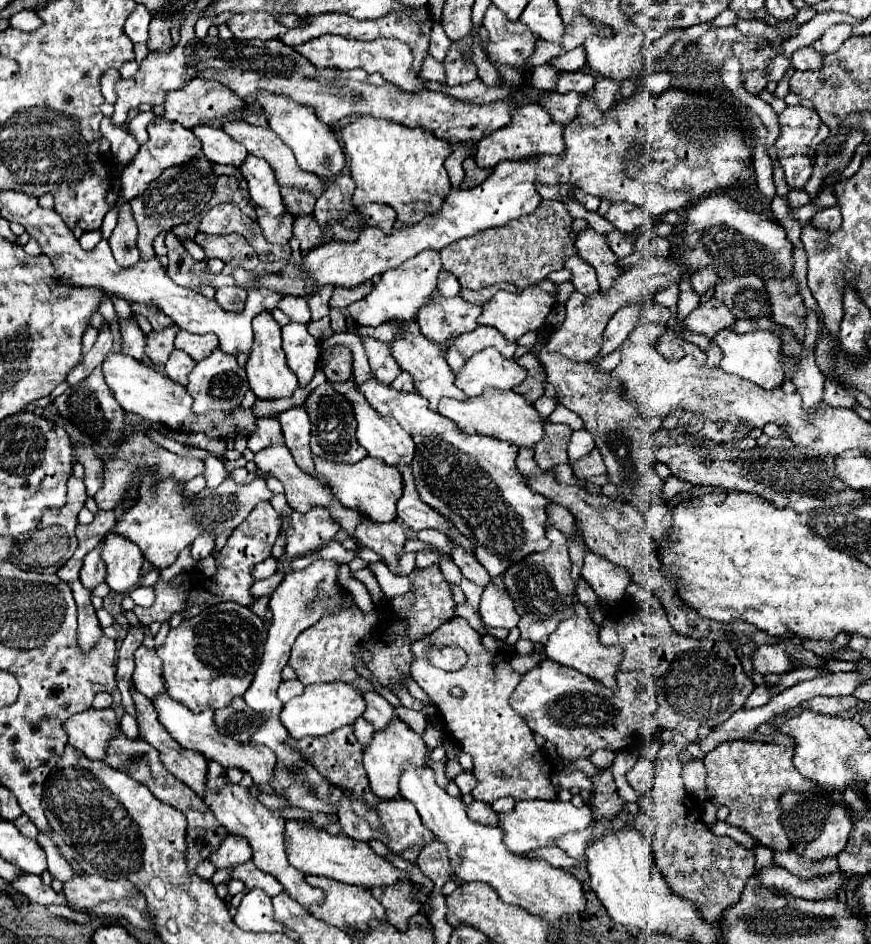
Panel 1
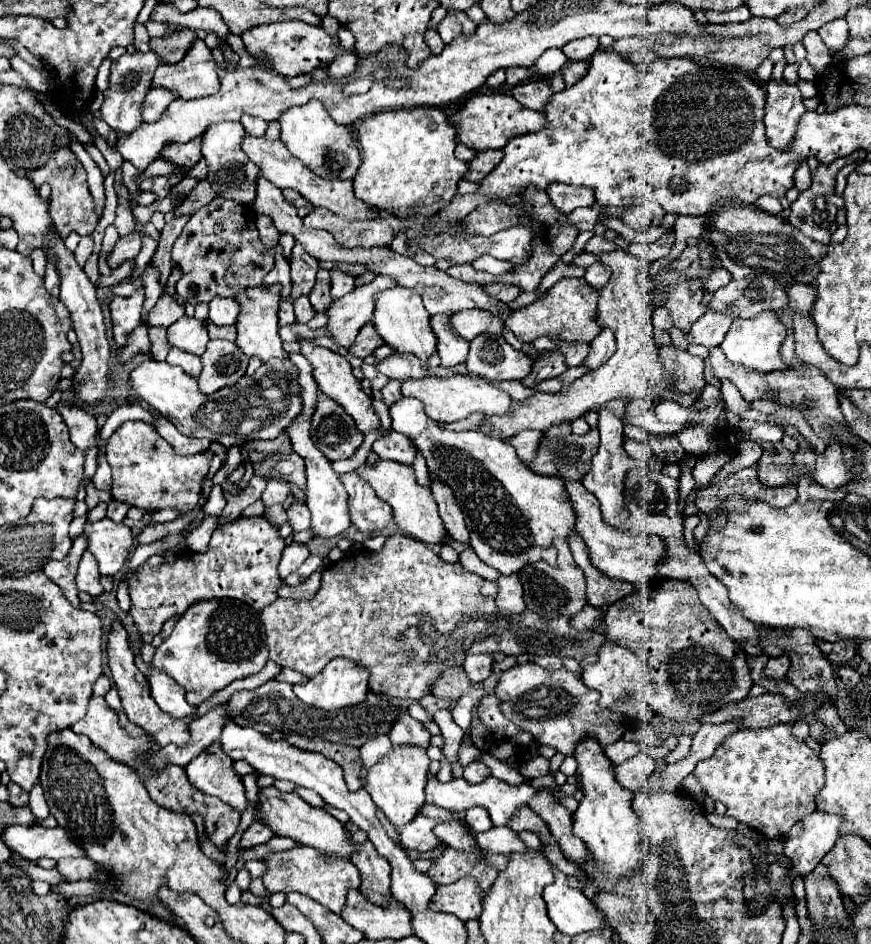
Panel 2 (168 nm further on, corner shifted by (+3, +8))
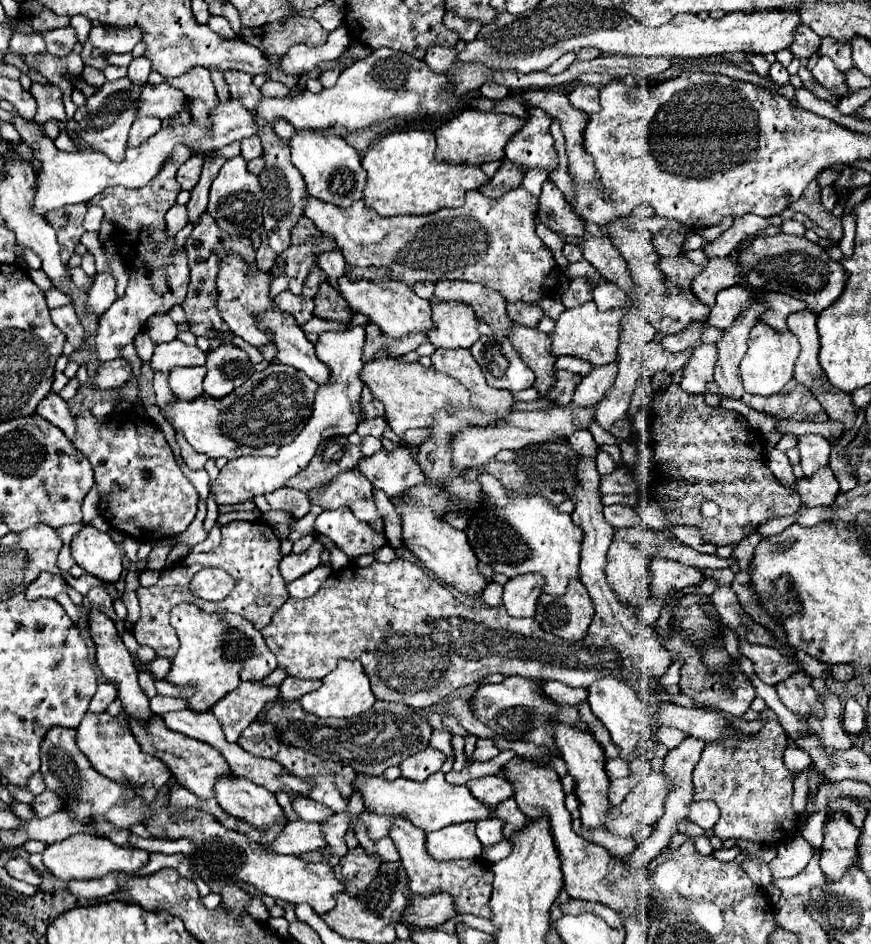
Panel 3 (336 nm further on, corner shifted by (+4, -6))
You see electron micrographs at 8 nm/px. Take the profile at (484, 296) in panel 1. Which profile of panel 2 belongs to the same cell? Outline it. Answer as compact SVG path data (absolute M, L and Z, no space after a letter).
M488 284L486 290L488 290L494 298L498 298L500 302L506 302L506 304L512 302L512 300L516 300L518 294L520 294L518 286L514 286L514 284Z

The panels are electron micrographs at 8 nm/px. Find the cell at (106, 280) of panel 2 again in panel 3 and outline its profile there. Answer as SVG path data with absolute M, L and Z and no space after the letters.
M80 267L70 268L69 272L72 282L80 289L91 284L92 279Z

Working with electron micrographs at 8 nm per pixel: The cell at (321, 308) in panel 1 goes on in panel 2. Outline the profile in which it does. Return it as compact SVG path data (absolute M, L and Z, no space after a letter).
M318 270L318 280L314 290L310 292L310 302L316 312L326 312L328 306L332 304L330 298L330 272L328 270Z

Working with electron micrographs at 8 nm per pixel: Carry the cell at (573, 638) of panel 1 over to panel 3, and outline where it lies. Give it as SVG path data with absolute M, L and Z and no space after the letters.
M605 676L601 680L597 680L591 688L589 688L589 704L593 714L603 722L603 726L609 730L613 742L621 748L619 756L627 758L633 754L635 746L647 738L651 738L653 730L651 730L651 718L647 716L645 704L641 702L639 694L633 690L631 682L625 682L617 676Z

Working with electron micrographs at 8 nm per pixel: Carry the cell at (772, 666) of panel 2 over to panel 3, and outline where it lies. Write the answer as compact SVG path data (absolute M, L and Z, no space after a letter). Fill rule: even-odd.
M795 672L791 674L787 680L779 682L775 686L781 702L795 714L799 716L821 716L821 704L819 704L819 696L815 692L815 688L811 686L811 678L803 672ZM815 696L815 708L809 708Z

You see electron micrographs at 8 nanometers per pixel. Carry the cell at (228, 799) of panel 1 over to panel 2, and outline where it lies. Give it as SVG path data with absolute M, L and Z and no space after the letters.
M220 742L210 744L198 758L194 758L188 766L188 780L204 794L216 796L222 802L234 806L238 812L246 808L246 796L240 774L234 770L232 758L222 754Z

